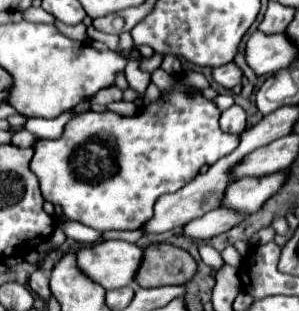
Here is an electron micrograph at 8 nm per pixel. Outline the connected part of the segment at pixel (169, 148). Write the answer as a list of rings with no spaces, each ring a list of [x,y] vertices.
[[[174,76],[174,92],[162,92],[160,98],[134,116],[118,116],[106,112],[82,112],[74,116],[60,138],[36,140],[32,146],[34,156],[30,170],[40,180],[42,196],[62,206],[68,220],[82,222],[94,230],[138,230],[150,216],[154,202],[168,192],[180,190],[188,184],[204,164],[214,164],[222,156],[230,154],[238,144],[238,134],[224,134],[218,126],[220,110],[214,100],[202,96],[198,88],[184,84],[184,76]]]

